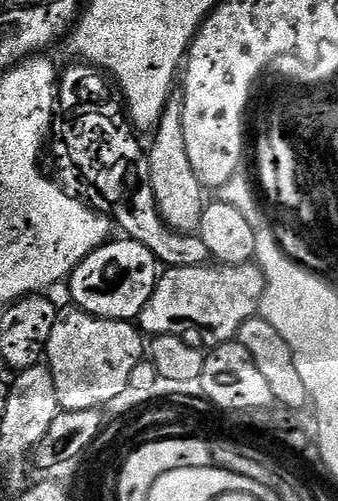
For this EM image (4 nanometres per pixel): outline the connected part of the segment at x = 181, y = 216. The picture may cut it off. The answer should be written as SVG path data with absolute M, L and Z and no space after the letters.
M177 90L166 102L166 110L156 128L152 148L147 149L150 162L150 182L154 186L154 198L160 211L160 217L175 232L192 234L202 222L206 189L200 183L198 174L194 174L194 166L190 164L190 154L186 154L186 130L182 130L182 110L184 109L183 91Z

